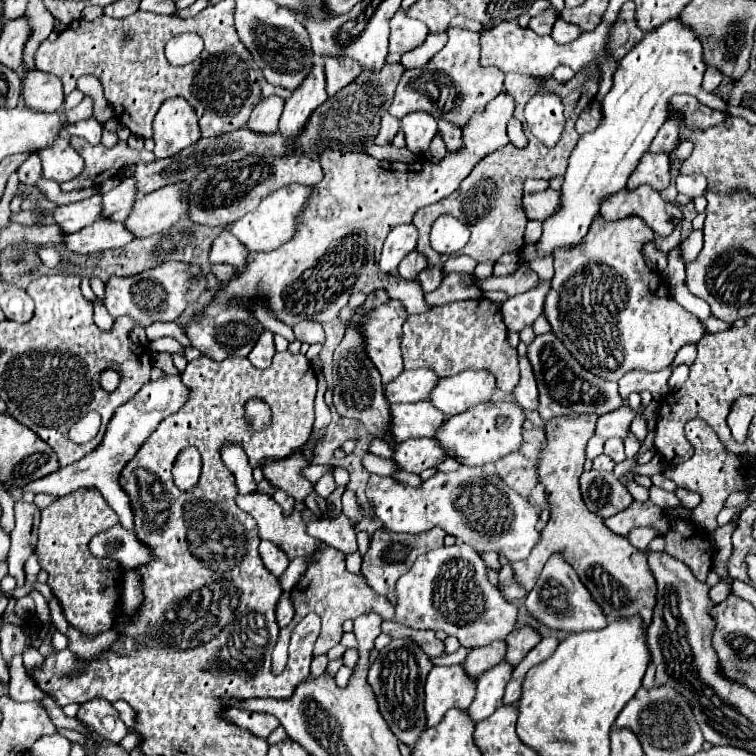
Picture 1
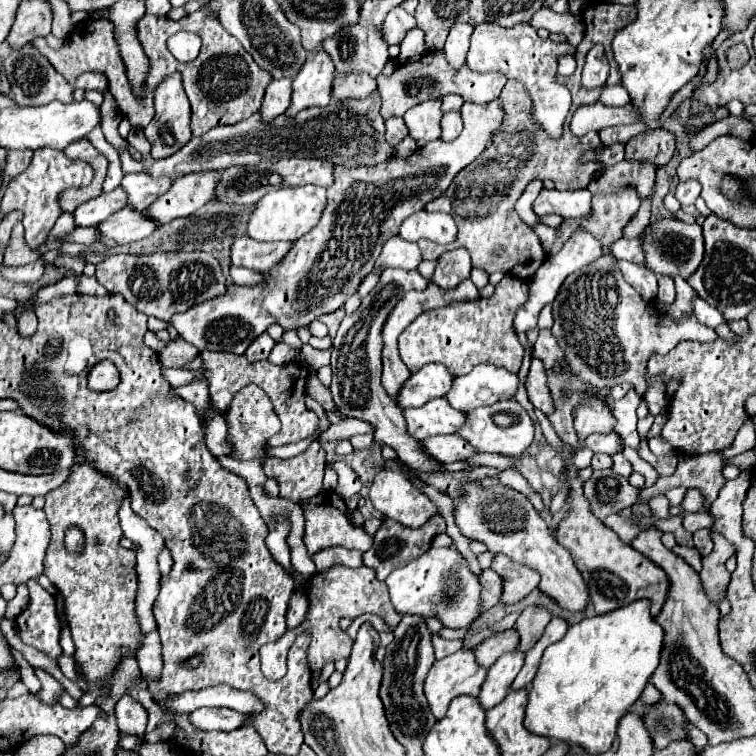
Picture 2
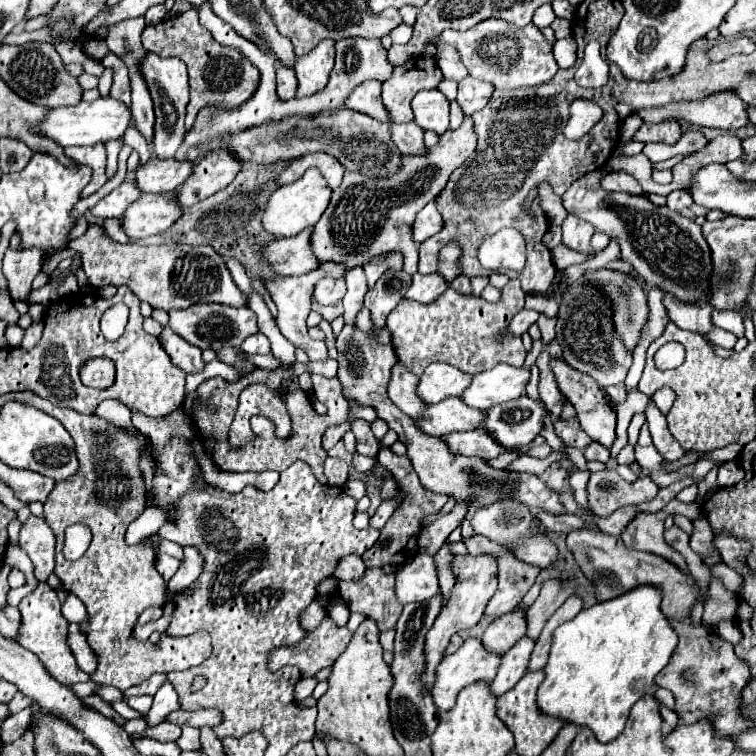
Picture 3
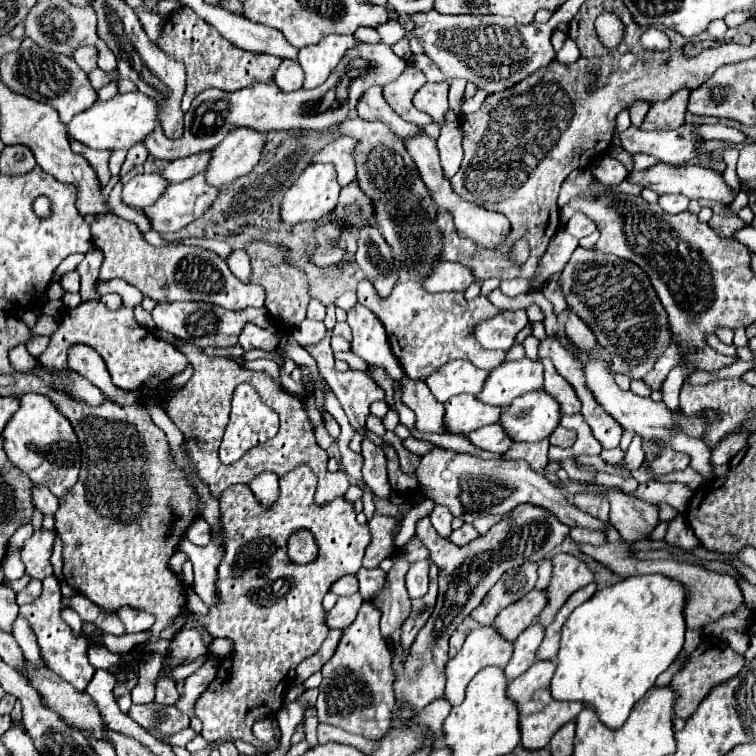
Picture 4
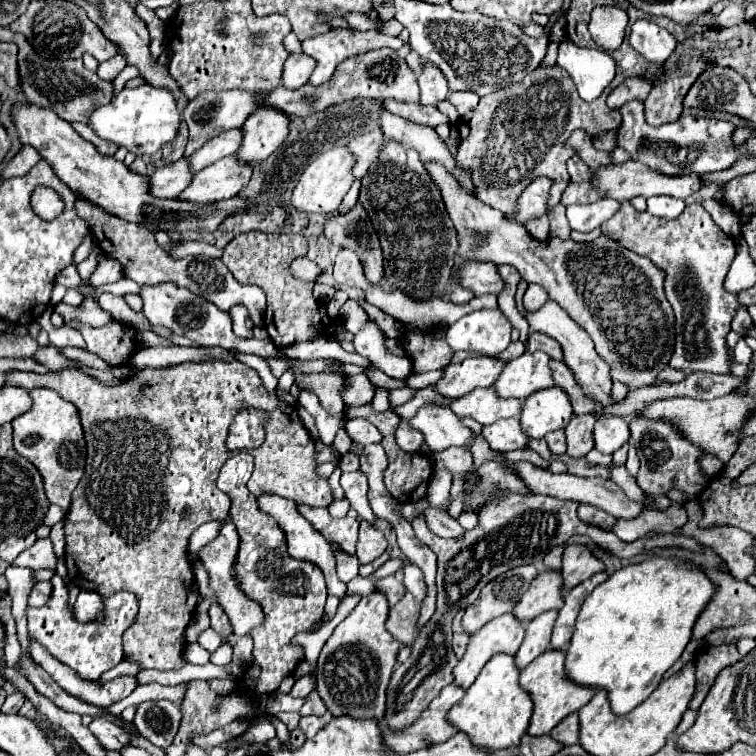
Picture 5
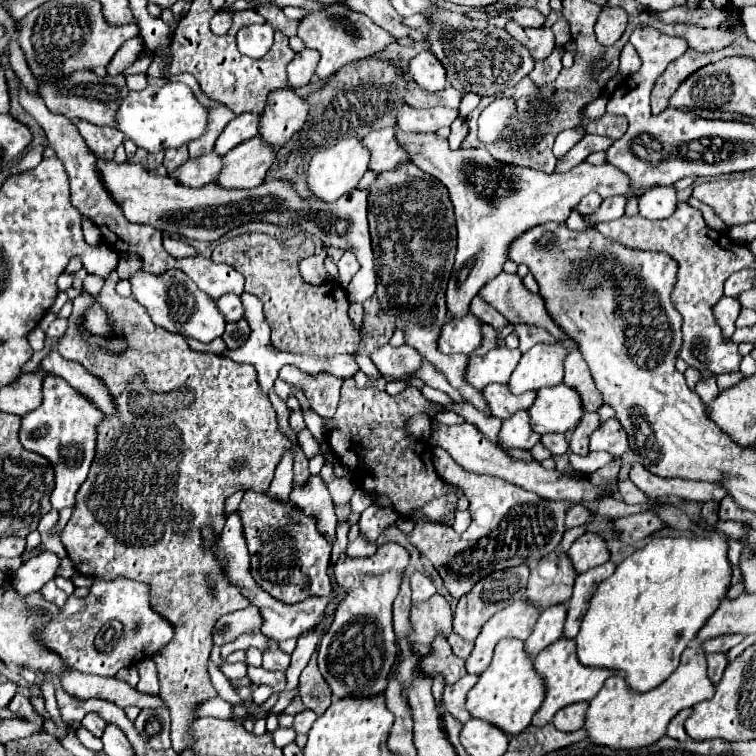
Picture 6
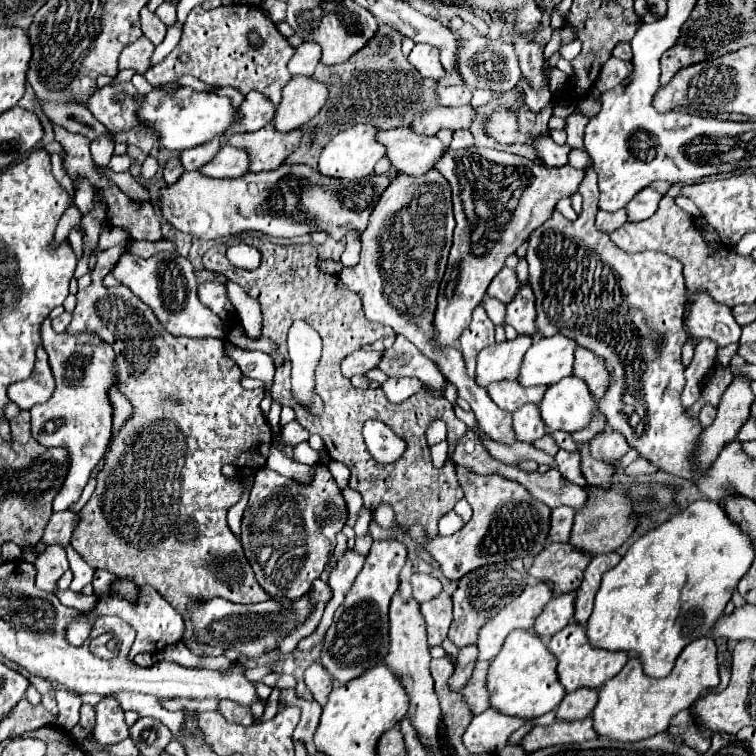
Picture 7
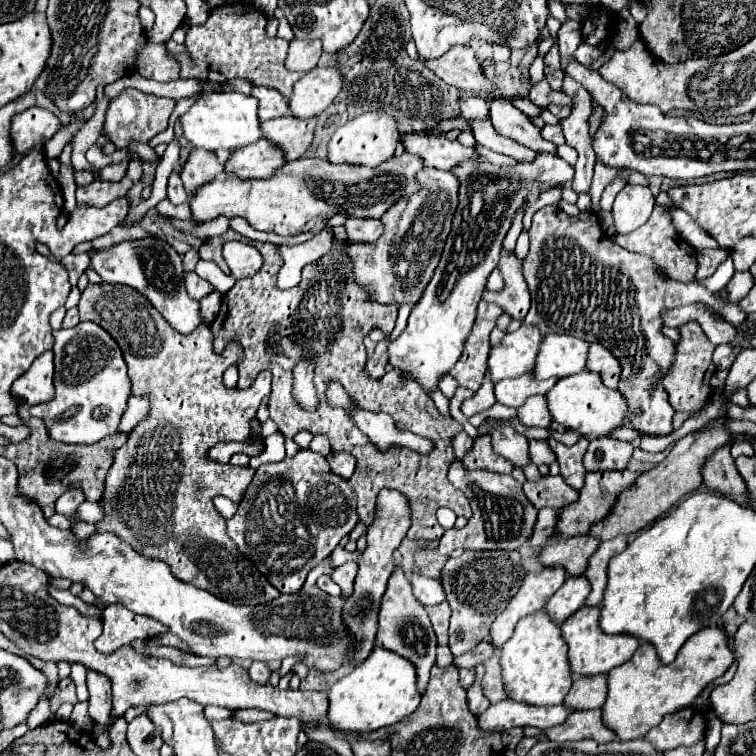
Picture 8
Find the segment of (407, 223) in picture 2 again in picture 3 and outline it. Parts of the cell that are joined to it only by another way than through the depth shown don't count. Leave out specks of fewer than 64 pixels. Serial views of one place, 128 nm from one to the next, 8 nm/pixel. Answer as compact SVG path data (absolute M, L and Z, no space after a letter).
M428 202L416 214L416 220L412 224L412 234L414 234L414 238L418 238L418 242L424 242L426 238L438 234L442 228L444 228L444 220L442 220L440 212L436 210L436 204Z

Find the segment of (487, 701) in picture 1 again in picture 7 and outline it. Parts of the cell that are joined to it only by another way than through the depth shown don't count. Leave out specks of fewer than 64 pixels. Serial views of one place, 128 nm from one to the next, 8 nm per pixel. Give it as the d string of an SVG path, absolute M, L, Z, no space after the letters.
M574 592L558 596L558 598L552 598L544 606L542 614L536 618L534 628L532 628L540 638L548 640L556 632L560 632L566 624L572 622L572 596L574 596Z

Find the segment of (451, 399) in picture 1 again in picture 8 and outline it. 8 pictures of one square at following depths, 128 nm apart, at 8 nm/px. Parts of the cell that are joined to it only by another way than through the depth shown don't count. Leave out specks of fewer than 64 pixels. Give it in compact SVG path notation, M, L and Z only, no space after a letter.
M548 334L540 344L536 364L530 374L534 380L572 376L584 370L588 346L588 342L568 334Z

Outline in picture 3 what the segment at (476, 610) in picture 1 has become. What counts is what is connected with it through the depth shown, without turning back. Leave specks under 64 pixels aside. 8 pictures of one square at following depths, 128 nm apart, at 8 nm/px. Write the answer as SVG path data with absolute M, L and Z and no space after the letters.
M418 552L396 572L396 598L400 604L430 600L438 594L438 570L430 554Z

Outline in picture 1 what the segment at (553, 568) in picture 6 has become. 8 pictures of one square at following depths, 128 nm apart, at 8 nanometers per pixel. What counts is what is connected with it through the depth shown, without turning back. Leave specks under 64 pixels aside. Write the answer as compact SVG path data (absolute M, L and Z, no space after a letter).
M500 640L488 644L488 646L484 646L484 648L474 648L474 650L468 652L466 660L462 662L464 672L466 672L472 680L476 680L476 678L478 678L482 672L486 672L488 668L500 664L500 662L504 660L504 652L506 652L506 644L500 642Z

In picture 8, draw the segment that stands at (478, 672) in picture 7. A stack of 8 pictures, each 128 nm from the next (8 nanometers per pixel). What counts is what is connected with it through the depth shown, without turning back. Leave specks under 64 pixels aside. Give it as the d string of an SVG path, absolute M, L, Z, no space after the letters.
M498 652L484 662L486 674L482 678L482 692L494 704L504 700L504 684L500 684L500 656Z

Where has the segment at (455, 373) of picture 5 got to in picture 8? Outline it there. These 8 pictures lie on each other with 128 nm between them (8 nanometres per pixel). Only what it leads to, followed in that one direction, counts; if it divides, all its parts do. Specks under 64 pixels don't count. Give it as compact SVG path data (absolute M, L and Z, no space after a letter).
M522 324L512 334L504 334L502 342L490 348L488 378L492 382L498 382L504 378L518 378L522 374L528 374L536 360L542 338L544 336L540 336L536 328L528 328L526 324Z

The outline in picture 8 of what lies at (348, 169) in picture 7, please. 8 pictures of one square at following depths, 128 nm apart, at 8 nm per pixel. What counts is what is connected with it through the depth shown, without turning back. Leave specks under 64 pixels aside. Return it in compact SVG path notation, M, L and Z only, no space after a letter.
M366 112L358 116L356 120L350 120L348 124L340 126L330 142L328 142L328 156L326 160L332 164L350 164L350 166L368 166L376 168L378 164L392 158L398 144L398 130L390 116L384 116L384 112Z

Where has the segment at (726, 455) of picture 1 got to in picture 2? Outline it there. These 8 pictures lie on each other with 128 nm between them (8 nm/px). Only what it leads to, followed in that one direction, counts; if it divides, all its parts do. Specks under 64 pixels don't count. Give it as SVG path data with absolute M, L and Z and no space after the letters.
M714 452L682 458L672 476L660 476L654 486L642 490L642 501L648 503L656 494L665 494L671 488L686 486L698 488L704 496L704 506L710 508L720 488L726 484L726 478L722 476L722 468L726 466L726 462L728 460L724 456Z

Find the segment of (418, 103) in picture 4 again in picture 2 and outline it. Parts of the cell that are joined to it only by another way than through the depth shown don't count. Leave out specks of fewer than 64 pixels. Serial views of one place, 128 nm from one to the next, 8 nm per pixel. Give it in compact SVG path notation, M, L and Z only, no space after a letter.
M426 100L404 114L410 138L416 140L418 148L422 148L430 140L440 138L440 120L442 120L440 104L442 104L440 100Z

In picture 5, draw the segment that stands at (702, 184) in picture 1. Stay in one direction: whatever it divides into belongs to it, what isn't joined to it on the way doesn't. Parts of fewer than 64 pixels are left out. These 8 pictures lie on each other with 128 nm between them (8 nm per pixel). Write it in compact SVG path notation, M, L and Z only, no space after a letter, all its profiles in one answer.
M652 196L648 198L648 212L652 212L654 216L660 218L676 218L682 214L682 210L686 208L686 202L680 198L672 198L672 196Z

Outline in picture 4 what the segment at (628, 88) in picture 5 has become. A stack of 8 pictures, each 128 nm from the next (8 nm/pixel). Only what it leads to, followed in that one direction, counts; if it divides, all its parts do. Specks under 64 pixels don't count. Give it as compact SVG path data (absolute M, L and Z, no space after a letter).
M640 102L640 104L634 104L634 106L630 108L632 126L640 126L640 124L642 124L642 120L644 120L644 116L646 116L648 108L650 108L650 104L644 104L644 102Z

